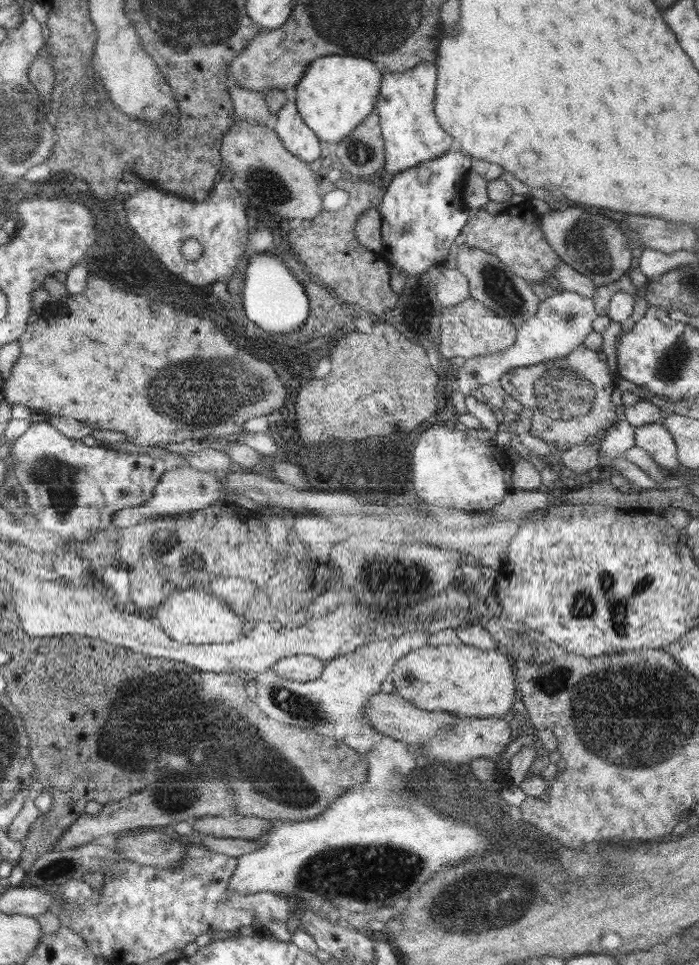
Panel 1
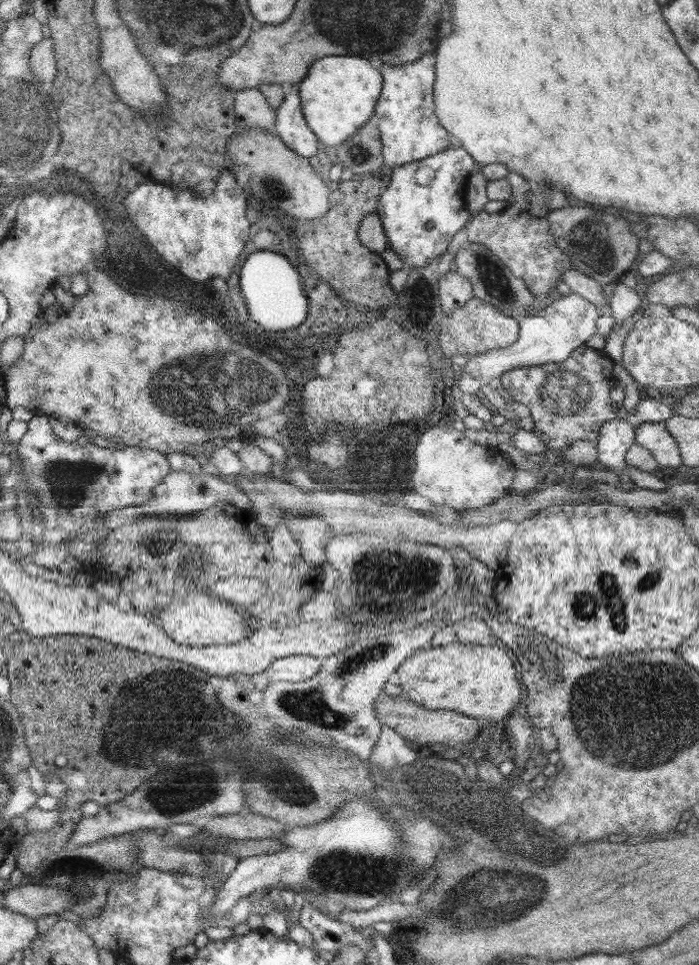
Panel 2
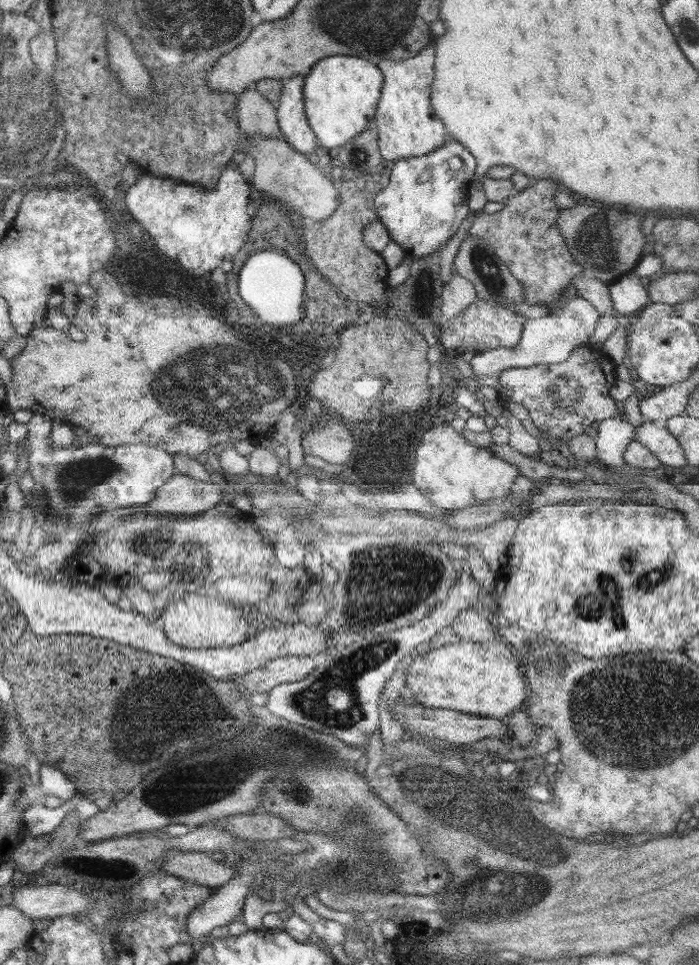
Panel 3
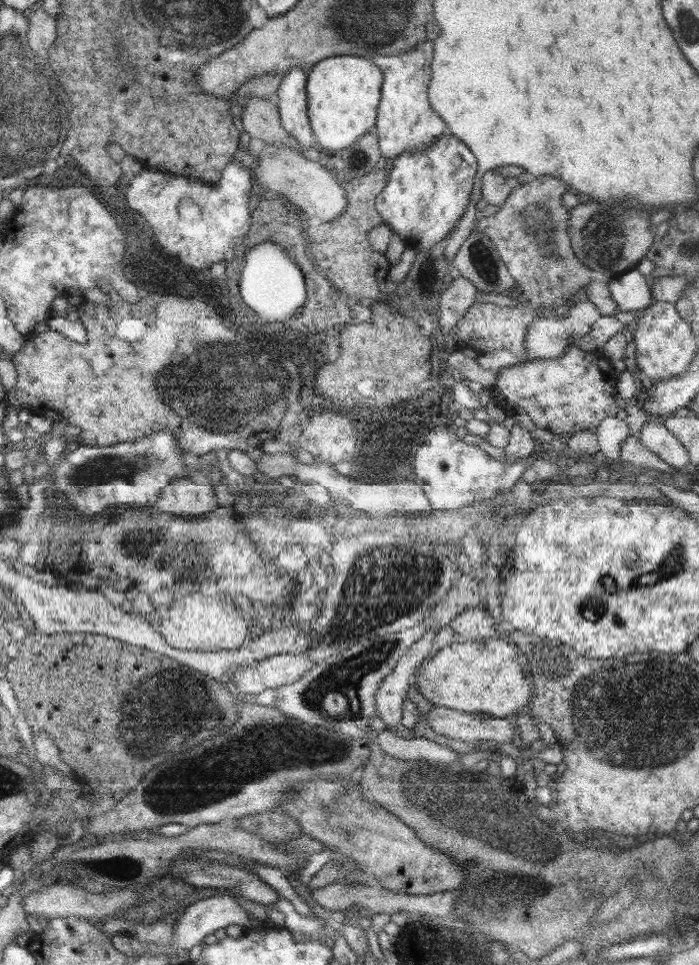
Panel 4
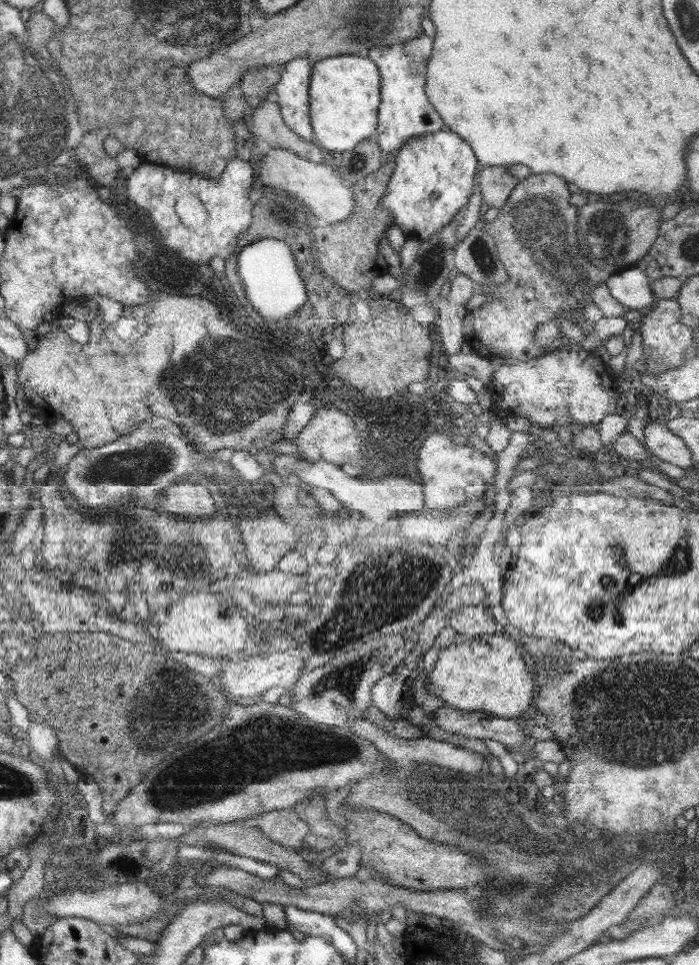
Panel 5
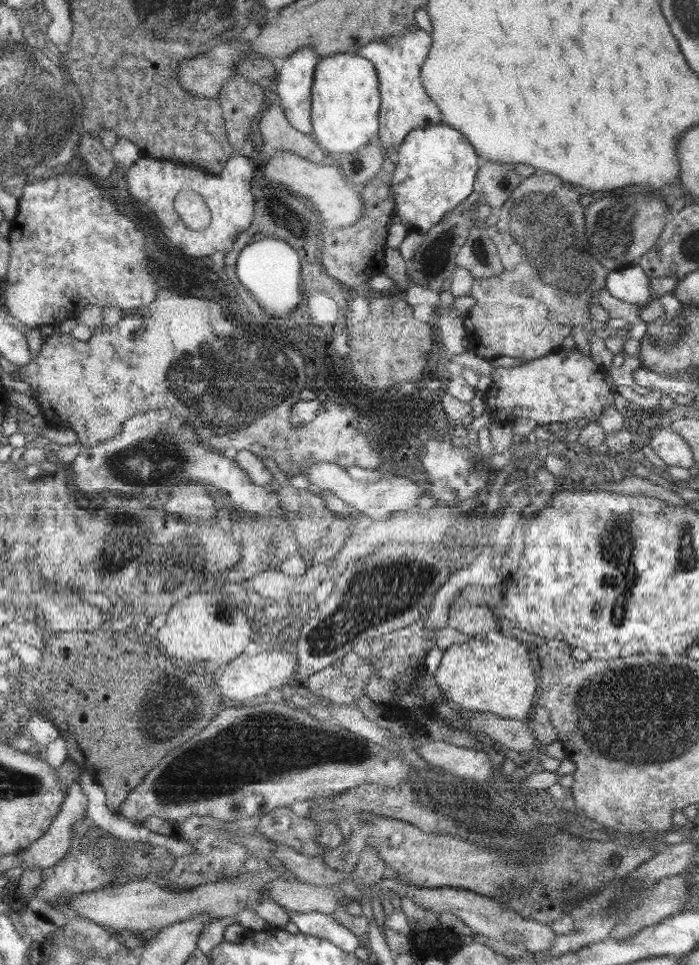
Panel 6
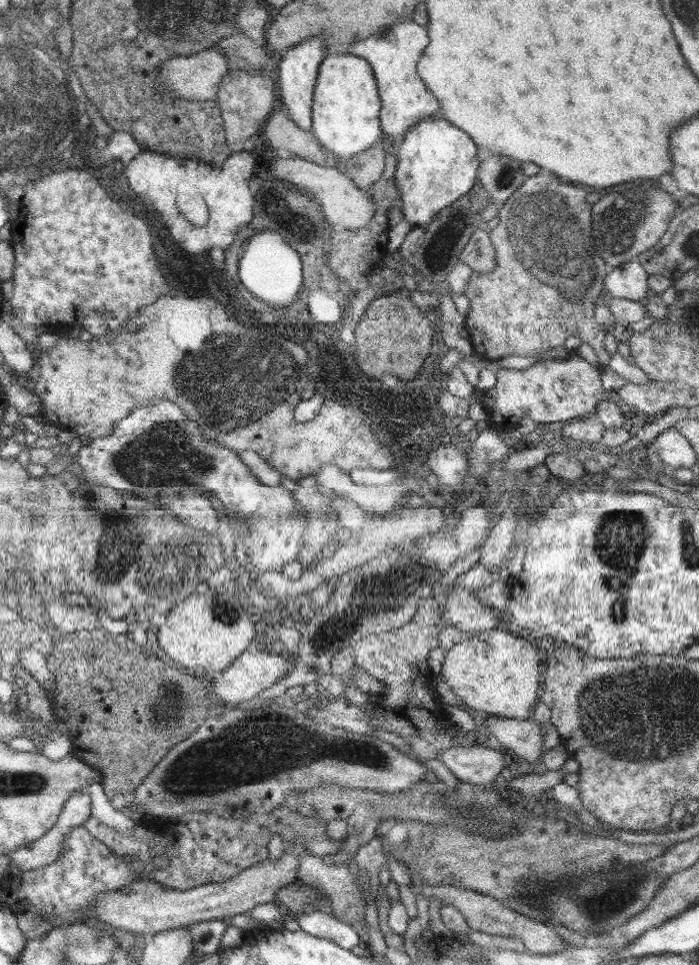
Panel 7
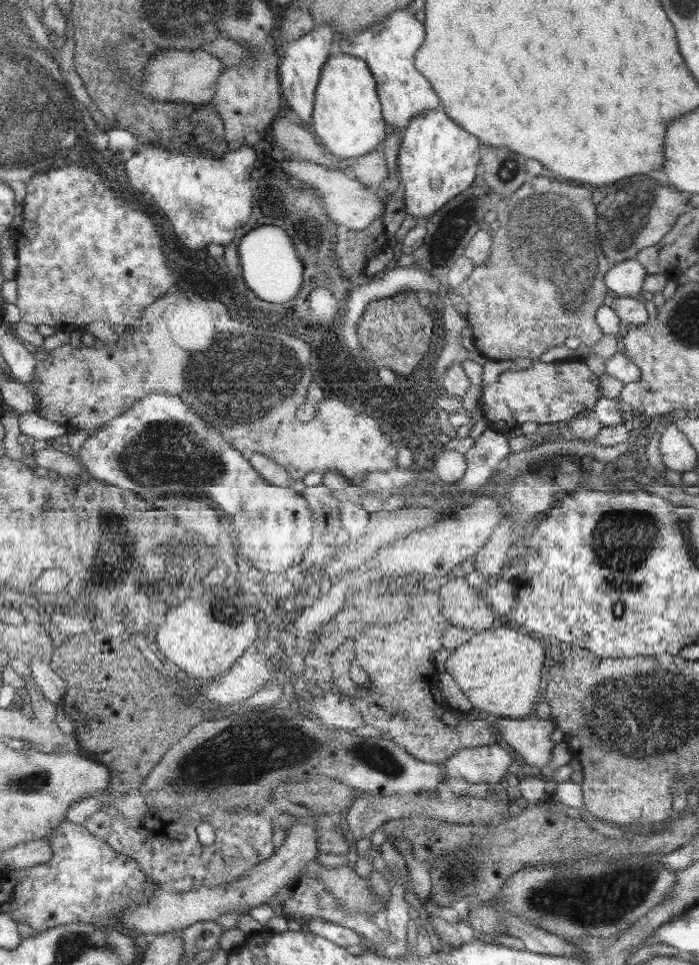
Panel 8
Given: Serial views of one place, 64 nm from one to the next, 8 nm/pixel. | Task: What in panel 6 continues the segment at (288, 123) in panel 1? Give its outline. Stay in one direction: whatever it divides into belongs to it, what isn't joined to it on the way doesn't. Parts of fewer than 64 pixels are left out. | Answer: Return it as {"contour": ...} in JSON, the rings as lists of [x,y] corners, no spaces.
{"contour":[[[306,47],[292,52],[285,61],[279,62],[278,72],[272,90],[276,94],[277,103],[282,106],[287,120],[293,128],[299,132],[312,134],[311,124],[311,89],[314,83],[314,72],[321,60],[313,48]]]}

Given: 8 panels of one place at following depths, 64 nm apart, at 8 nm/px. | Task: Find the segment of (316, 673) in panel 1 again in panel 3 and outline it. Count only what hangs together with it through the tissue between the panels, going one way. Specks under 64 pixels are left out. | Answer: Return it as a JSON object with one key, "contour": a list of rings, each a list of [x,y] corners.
{"contour":[[[288,655],[270,660],[263,668],[246,672],[240,678],[245,693],[269,692],[278,684],[303,680],[318,666],[319,659],[304,655]]]}

